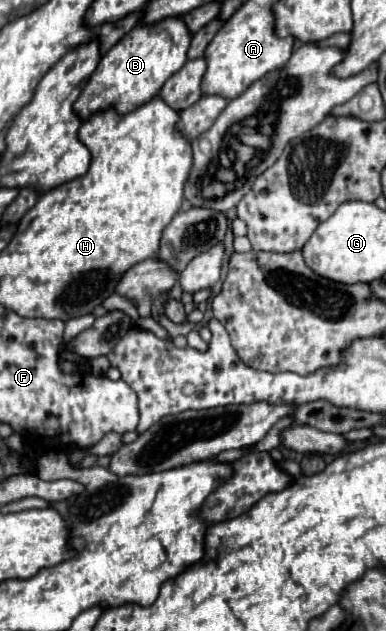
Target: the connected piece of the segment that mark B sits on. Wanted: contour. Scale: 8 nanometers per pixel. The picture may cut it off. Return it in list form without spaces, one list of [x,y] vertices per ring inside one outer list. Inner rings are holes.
[[[167,17],[151,25],[137,25],[137,29],[131,29],[113,49],[105,53],[97,73],[93,73],[89,85],[85,85],[77,99],[77,113],[85,119],[109,107],[115,107],[117,113],[131,113],[145,101],[151,101],[165,81],[185,65],[191,39],[193,35],[181,17]]]

